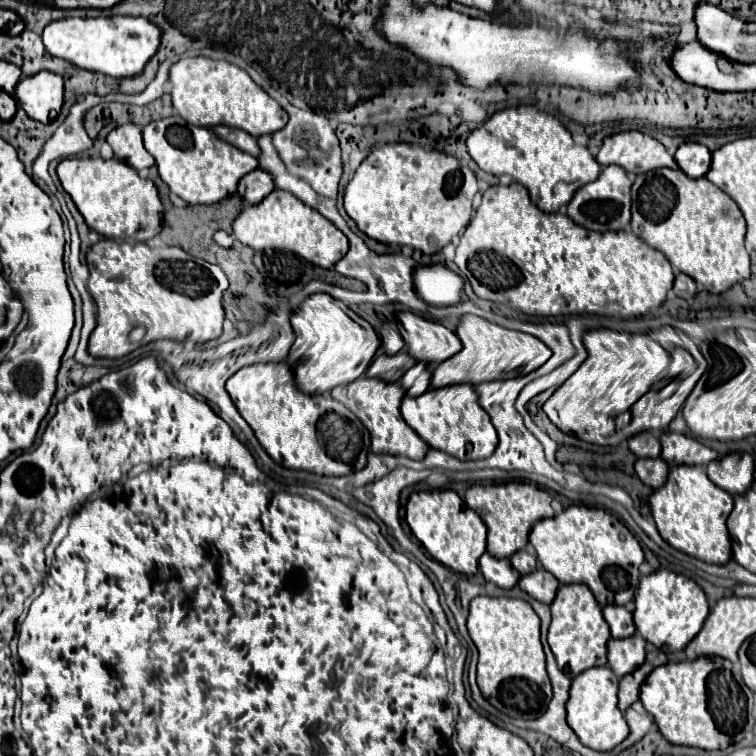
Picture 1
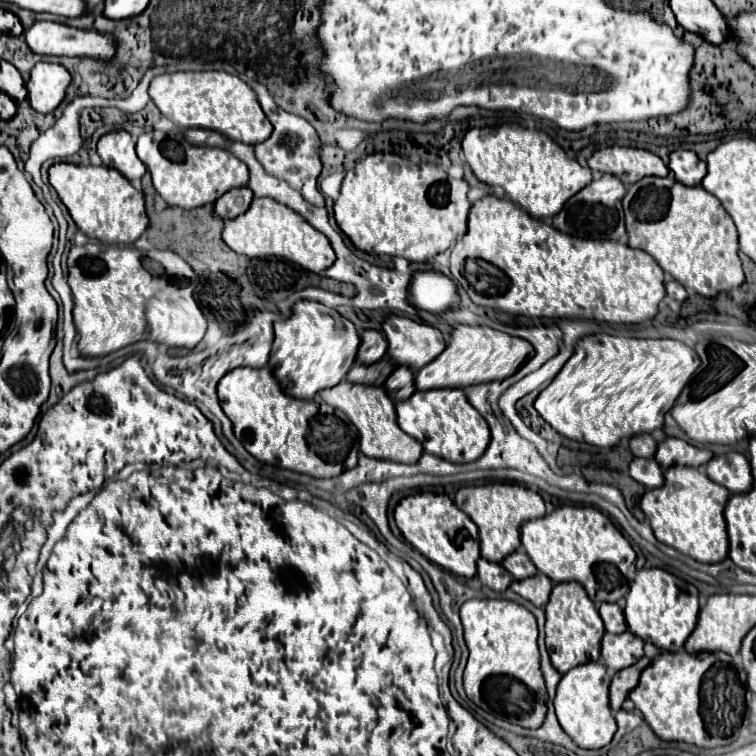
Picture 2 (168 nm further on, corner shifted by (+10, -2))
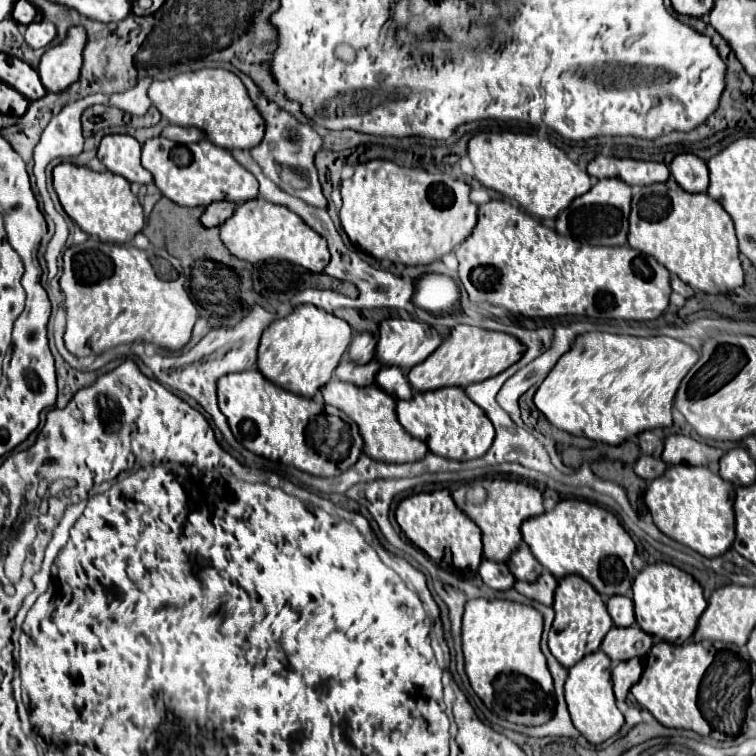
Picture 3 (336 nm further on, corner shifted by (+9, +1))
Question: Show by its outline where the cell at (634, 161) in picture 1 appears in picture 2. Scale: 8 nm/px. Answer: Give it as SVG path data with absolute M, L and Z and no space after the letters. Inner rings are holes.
M604 147L594 151L588 159L588 167L594 173L610 173L616 175L624 183L636 183L646 175L666 177L670 169L662 163L662 159L646 149L634 147Z

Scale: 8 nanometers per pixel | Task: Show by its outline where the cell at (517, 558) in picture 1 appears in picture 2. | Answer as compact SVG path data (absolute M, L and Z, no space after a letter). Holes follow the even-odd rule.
M522 549L510 553L502 561L502 567L506 567L506 571L510 571L510 575L514 575L514 579L526 579L526 577L530 577L530 575L536 573L534 563L530 561L530 557L526 555L526 551L522 551Z

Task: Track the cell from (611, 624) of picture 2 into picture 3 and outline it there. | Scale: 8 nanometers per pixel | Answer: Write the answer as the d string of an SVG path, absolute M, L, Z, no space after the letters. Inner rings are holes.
M611 596L607 600L607 608L615 626L631 626L635 622L633 600L629 596Z

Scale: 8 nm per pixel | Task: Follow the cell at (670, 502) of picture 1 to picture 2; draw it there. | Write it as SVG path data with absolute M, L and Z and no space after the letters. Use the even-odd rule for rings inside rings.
M676 465L676 467L670 467L664 471L664 485L662 487L650 489L644 493L644 497L640 499L640 509L650 519L652 531L660 543L674 547L680 553L684 553L700 563L720 563L728 557L728 535L726 535L726 523L724 523L724 515L722 515L728 497L730 497L730 493L724 487L710 481L706 473L700 473L694 467Z

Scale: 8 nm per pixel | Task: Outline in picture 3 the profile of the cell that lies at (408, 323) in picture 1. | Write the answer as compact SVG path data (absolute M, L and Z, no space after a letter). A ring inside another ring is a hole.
M389 318L379 326L375 360L379 360L381 366L413 368L421 364L439 344L441 338L433 326L419 320Z

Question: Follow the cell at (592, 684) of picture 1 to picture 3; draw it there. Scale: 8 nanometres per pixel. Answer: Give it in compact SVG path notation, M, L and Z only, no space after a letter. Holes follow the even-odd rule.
M601 650L589 654L569 670L569 678L565 682L565 700L575 728L591 744L601 744L607 738L615 736L625 722L621 710L615 706L615 694L611 684L611 660Z

